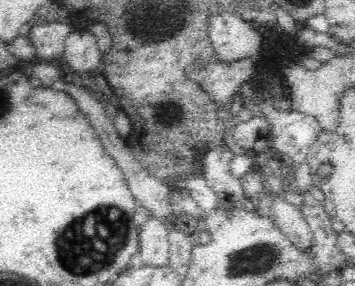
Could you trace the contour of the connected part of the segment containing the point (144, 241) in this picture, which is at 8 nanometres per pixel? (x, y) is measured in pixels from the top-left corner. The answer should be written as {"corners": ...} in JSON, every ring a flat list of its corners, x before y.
{"corners":[[150,216,148,221,140,227,138,235,142,266,166,266,170,249,169,226,170,223]]}

